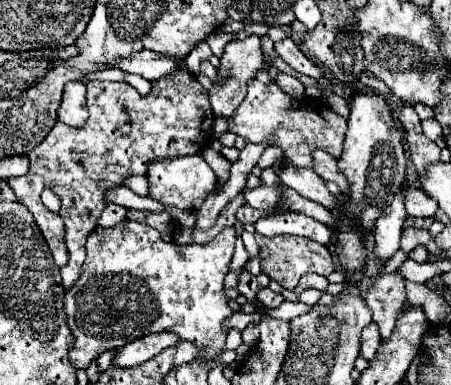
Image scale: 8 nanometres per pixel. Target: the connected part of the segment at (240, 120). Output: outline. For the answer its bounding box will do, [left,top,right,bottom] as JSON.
[229,80,343,168]

